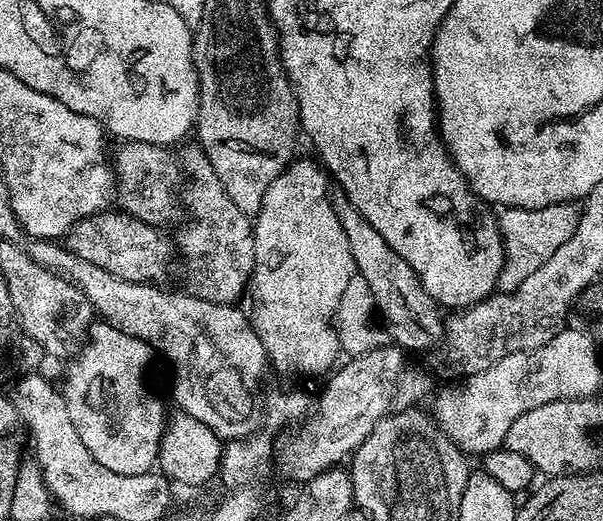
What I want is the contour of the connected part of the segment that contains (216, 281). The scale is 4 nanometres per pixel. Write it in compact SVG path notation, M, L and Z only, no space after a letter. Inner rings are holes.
M198 145L192 147L181 146L180 153L178 151L179 165L183 174L186 176L186 185L183 188L182 203L186 208L185 218L179 224L180 232L174 237L174 247L180 250L180 255L184 258L184 283L187 294L205 299L211 303L227 303L229 305L239 304L241 301L240 294L245 294L246 288L249 286L252 271L256 268L254 265L254 223L249 216L242 213L242 209L238 209L238 205L234 205L234 201L230 201L230 197L226 193L226 189L222 189L222 181L218 181L218 173L214 173L214 165L210 165L210 161L206 157L206 153Z

